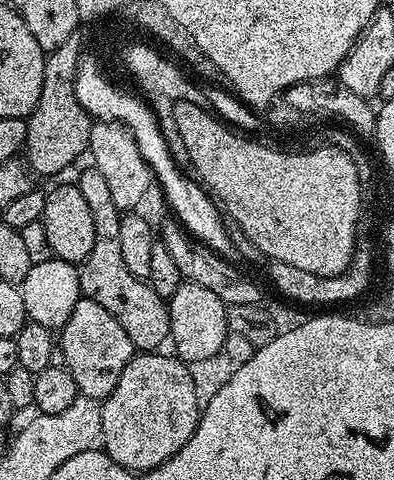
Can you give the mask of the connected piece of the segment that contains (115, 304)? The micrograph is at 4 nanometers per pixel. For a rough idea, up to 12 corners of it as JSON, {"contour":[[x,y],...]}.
{"contour":[[74,180],[94,218],[80,294],[118,318],[133,349],[170,336],[168,301],[122,259],[108,183]]}

